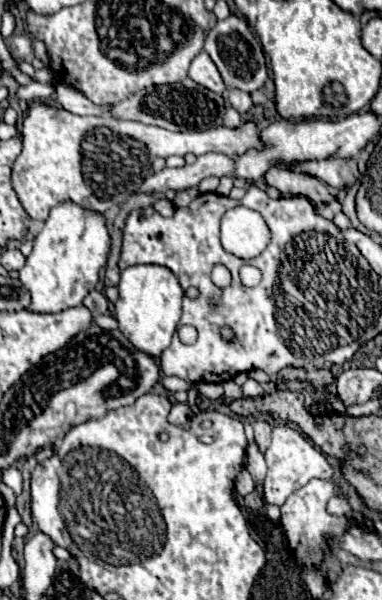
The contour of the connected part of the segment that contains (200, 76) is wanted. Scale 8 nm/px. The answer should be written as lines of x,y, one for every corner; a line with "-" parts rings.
206,51
198,53
194,57
194,61
190,63
190,71
188,71
190,79
194,79
198,85
214,91
214,93
222,93
224,91
224,81
214,65
214,61
210,59
210,55

